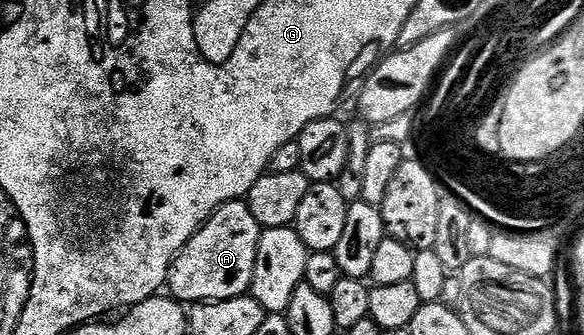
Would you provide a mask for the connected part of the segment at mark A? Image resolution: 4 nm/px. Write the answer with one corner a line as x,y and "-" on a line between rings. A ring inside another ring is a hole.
244,200
228,201
215,210
201,230
183,246
181,254
173,259
173,266
169,268
168,292
182,303
246,296
253,284
262,232
261,224
255,215
251,215

